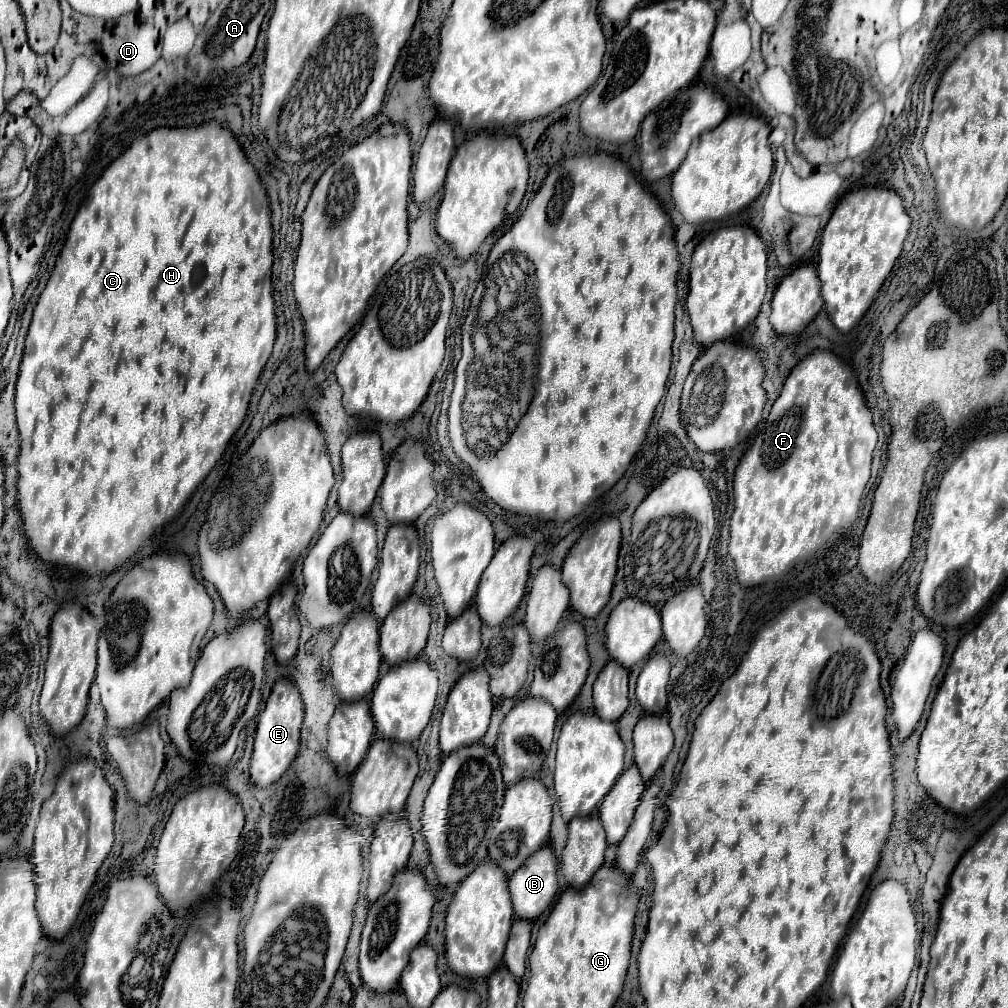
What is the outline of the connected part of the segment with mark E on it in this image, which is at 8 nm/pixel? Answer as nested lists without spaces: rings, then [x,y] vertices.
[[[279,679],[275,681],[271,695],[267,699],[265,711],[259,715],[255,731],[255,749],[251,757],[251,779],[259,787],[267,787],[281,779],[281,775],[291,767],[299,755],[299,731],[303,721],[303,701],[293,681]]]

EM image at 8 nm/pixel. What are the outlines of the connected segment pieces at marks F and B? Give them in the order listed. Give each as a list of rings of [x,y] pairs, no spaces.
[[[813,351],[809,353],[799,365],[793,367],[793,371],[789,373],[789,377],[785,379],[783,383],[783,389],[781,389],[781,395],[777,397],[777,401],[773,403],[771,411],[769,411],[769,417],[765,419],[765,425],[763,429],[759,431],[759,435],[755,437],[753,445],[745,451],[745,455],[741,457],[739,461],[739,471],[735,469],[735,477],[733,477],[733,495],[735,495],[735,511],[733,511],[733,517],[731,517],[731,537],[729,537],[729,555],[733,557],[735,561],[735,573],[737,573],[737,581],[739,585],[745,585],[751,583],[753,587],[755,585],[761,585],[765,581],[769,581],[773,575],[779,575],[783,573],[789,563],[793,563],[795,559],[803,557],[803,555],[809,555],[813,551],[817,551],[839,527],[847,525],[847,523],[853,523],[857,519],[857,511],[859,511],[859,501],[861,501],[861,495],[863,495],[863,489],[871,477],[871,459],[873,459],[873,449],[877,445],[877,431],[873,427],[873,421],[871,421],[871,411],[867,407],[867,401],[863,397],[863,391],[859,389],[857,385],[857,379],[851,371],[851,367],[847,363],[843,363],[835,353],[831,351]]]
[[[551,845],[535,851],[509,877],[513,911],[521,919],[539,917],[551,905],[557,889],[557,857]]]

